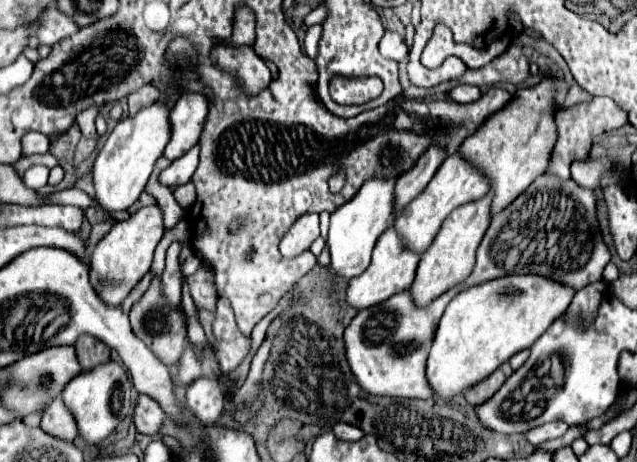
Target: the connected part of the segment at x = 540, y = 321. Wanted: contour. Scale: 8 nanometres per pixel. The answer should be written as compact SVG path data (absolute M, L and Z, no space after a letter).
M506 275L458 293L446 307L428 357L428 383L444 401L486 379L514 353L528 349L570 305L576 289L536 275Z

